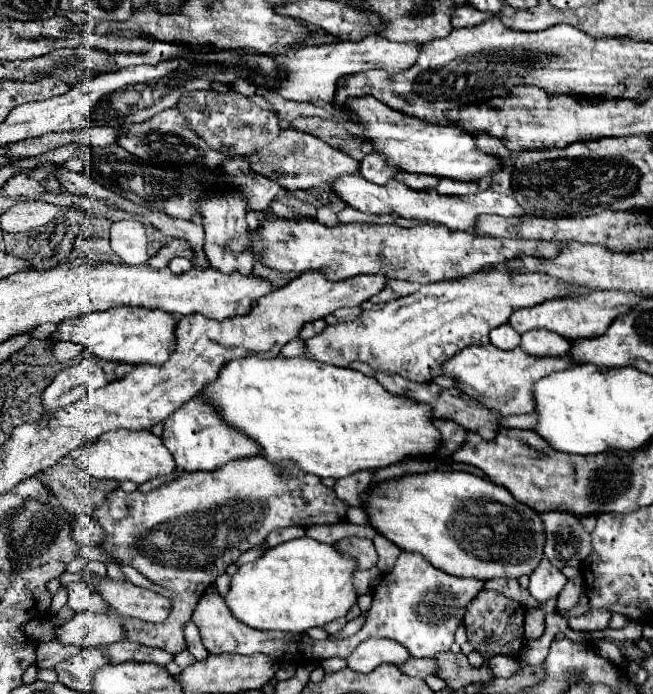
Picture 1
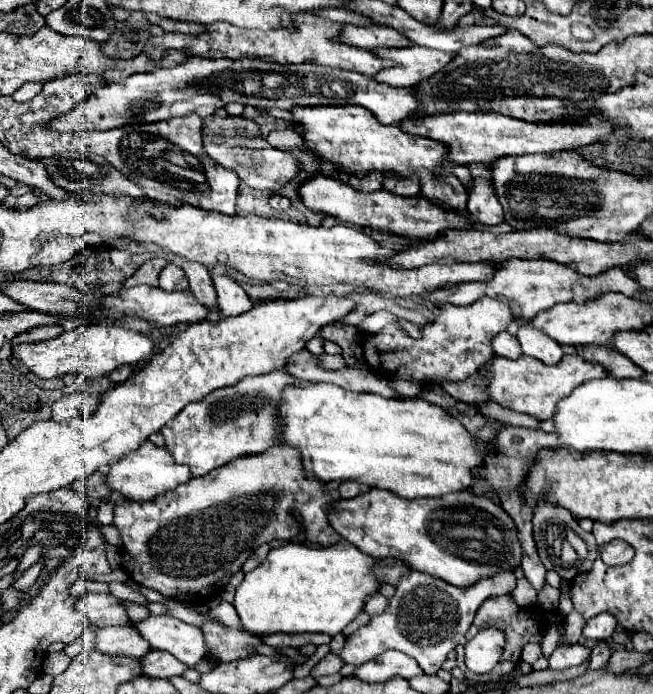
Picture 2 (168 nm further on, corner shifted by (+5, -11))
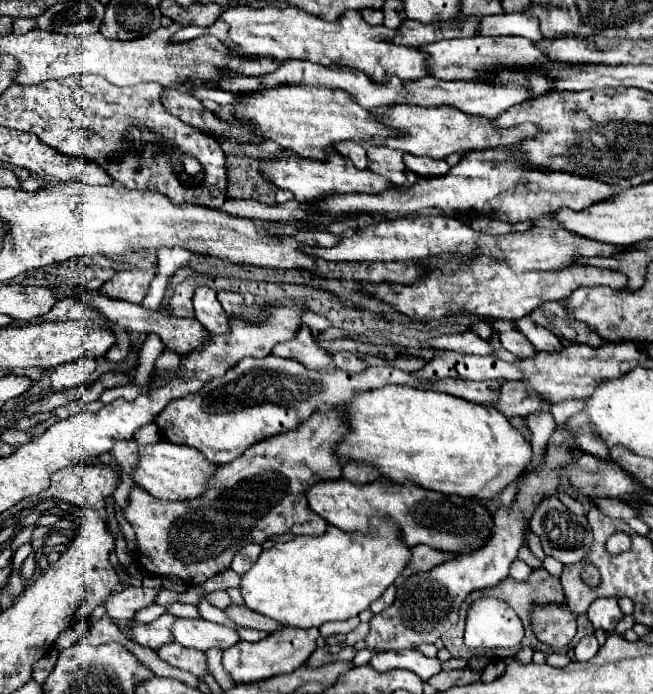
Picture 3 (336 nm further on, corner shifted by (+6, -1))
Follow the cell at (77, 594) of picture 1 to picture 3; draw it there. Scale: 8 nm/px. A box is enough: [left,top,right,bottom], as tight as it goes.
[103,587,157,619]

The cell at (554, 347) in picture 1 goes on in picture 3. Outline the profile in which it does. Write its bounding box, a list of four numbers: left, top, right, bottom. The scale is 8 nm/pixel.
[515,317,563,351]

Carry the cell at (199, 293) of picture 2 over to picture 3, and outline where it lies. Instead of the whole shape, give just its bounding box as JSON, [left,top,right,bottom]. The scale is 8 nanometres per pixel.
[193,285,229,333]

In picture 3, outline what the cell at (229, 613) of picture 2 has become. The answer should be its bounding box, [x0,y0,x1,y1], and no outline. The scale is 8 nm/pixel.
[225,605,285,633]

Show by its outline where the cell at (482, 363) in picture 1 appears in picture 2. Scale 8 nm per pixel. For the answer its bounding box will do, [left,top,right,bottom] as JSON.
[488,353,606,419]

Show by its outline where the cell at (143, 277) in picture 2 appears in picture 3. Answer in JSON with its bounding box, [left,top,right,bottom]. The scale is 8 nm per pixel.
[101,267,155,303]

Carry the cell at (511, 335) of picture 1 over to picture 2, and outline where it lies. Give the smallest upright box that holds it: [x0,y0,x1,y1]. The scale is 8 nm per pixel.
[492,331,522,359]

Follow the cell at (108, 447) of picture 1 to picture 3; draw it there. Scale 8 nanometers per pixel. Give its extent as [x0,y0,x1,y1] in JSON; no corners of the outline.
[131,441,217,499]

